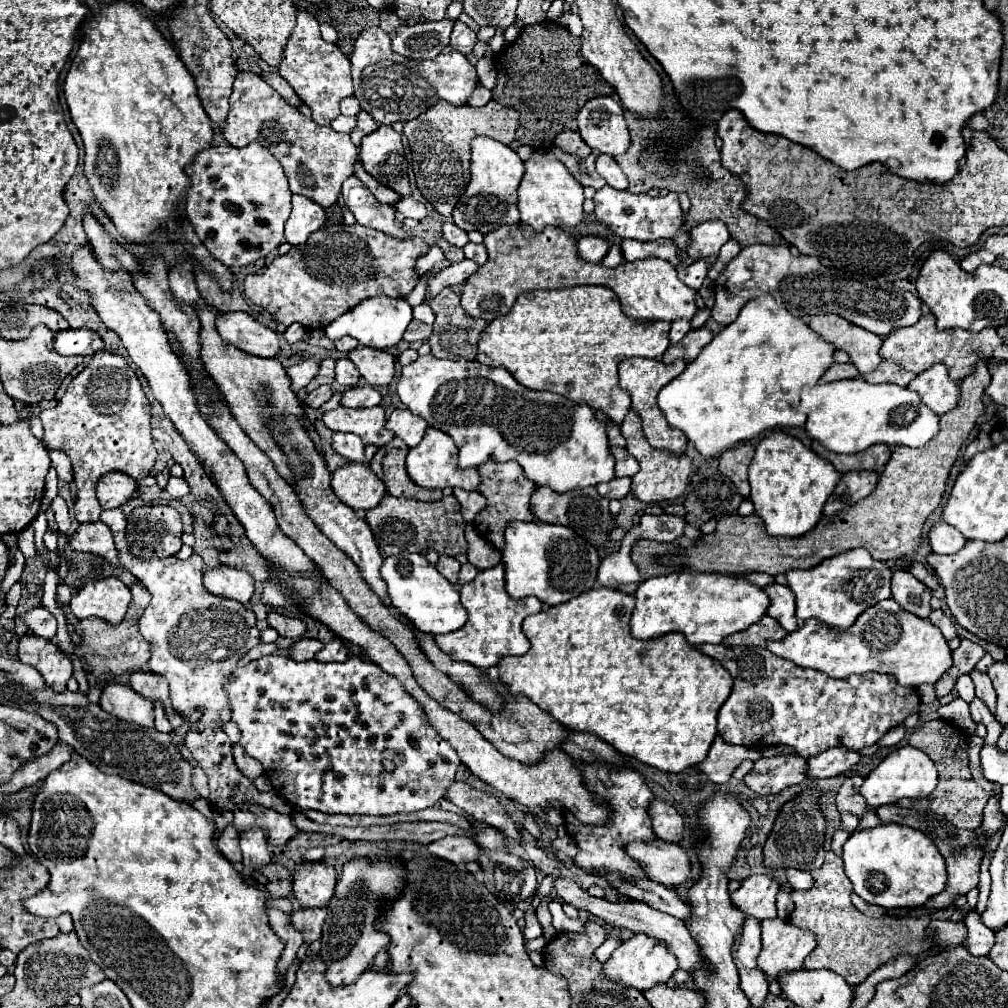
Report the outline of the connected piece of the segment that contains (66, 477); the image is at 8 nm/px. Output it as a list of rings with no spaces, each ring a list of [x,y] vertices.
[[[61,454],[61,462],[53,462],[55,470],[57,470],[57,476],[59,476],[59,482],[61,484],[69,484],[73,480],[73,470],[71,470],[71,462],[69,462],[69,456],[67,454]]]

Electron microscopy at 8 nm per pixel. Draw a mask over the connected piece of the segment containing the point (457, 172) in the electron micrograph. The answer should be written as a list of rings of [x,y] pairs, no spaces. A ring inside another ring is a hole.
[[[437,102],[419,118],[405,122],[403,134],[409,140],[411,164],[415,172],[415,184],[419,192],[431,202],[431,206],[441,214],[449,216],[459,196],[469,184],[469,142],[473,136],[493,136],[495,140],[509,144],[515,140],[515,130],[519,126],[519,114],[511,106],[499,102],[487,102],[483,108],[471,108],[467,104],[453,106],[449,102]]]

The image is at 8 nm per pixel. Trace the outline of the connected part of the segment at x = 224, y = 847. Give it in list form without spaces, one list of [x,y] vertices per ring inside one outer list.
[[[229,824],[221,836],[217,838],[217,848],[221,850],[221,854],[231,862],[231,864],[237,864],[241,862],[241,850],[239,850],[239,832],[233,828],[233,824]]]

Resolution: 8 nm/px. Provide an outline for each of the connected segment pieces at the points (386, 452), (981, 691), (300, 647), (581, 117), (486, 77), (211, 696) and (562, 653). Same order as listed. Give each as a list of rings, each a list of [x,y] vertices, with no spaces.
[[[395,438],[389,446],[383,446],[377,450],[369,468],[387,486],[387,492],[391,496],[405,496],[415,500],[439,500],[443,496],[441,490],[425,490],[415,482],[411,482],[405,470],[407,452],[409,452],[409,446],[401,438]]]
[[[973,670],[969,676],[971,676],[973,682],[975,682],[977,698],[981,698],[981,700],[987,704],[987,708],[995,714],[995,690],[993,690],[993,684],[989,682],[989,676],[987,676],[987,674],[981,674],[981,672],[977,672],[977,670]]]
[[[303,638],[303,640],[297,640],[291,648],[289,648],[289,656],[295,660],[295,662],[305,662],[305,660],[313,660],[315,654],[323,648],[323,642],[315,640],[315,638]]]
[[[611,96],[589,100],[577,114],[579,134],[583,142],[601,154],[621,156],[629,148],[629,130],[621,104]]]
[[[481,58],[479,64],[477,64],[477,76],[479,76],[479,82],[485,86],[485,88],[493,88],[495,86],[495,68],[493,68],[493,62],[489,58]]]
[[[121,508],[103,510],[100,519],[113,530],[113,540],[115,548],[119,552],[119,562],[123,570],[129,570],[135,578],[145,582],[149,592],[153,594],[151,604],[145,608],[141,620],[139,620],[139,632],[141,636],[151,644],[151,660],[149,668],[155,674],[161,674],[167,678],[171,686],[171,702],[173,708],[187,718],[197,706],[203,706],[201,722],[207,726],[223,726],[231,720],[231,704],[229,698],[223,690],[227,678],[233,674],[237,668],[237,662],[261,642],[259,638],[259,628],[253,610],[243,606],[237,600],[231,598],[221,598],[205,590],[201,578],[203,578],[203,558],[193,554],[189,560],[177,560],[177,558],[163,558],[163,560],[143,560],[131,554],[129,542],[125,540],[125,528],[127,528],[127,518],[123,516]]]
[[[593,586],[591,590],[579,594],[577,598],[571,598],[565,604],[559,606],[551,606],[535,616],[527,616],[523,620],[523,632],[531,642],[531,650],[523,656],[505,656],[499,662],[499,680],[505,682],[509,686],[509,690],[513,690],[513,694],[521,692],[525,694],[529,700],[533,700],[539,708],[547,710],[559,724],[563,724],[569,730],[575,732],[591,732],[595,736],[599,736],[601,740],[609,742],[617,752],[625,754],[625,756],[633,756],[649,766],[655,766],[663,772],[683,772],[689,766],[695,766],[699,762],[703,762],[707,758],[707,752],[717,736],[717,712],[721,708],[721,704],[729,698],[731,694],[731,686],[733,686],[733,678],[731,674],[711,656],[701,654],[695,646],[691,646],[683,634],[679,632],[669,632],[661,638],[653,638],[653,640],[637,640],[631,636],[631,612],[635,608],[635,596],[633,594],[625,594],[621,590],[613,590],[613,588],[603,588],[603,586]]]

